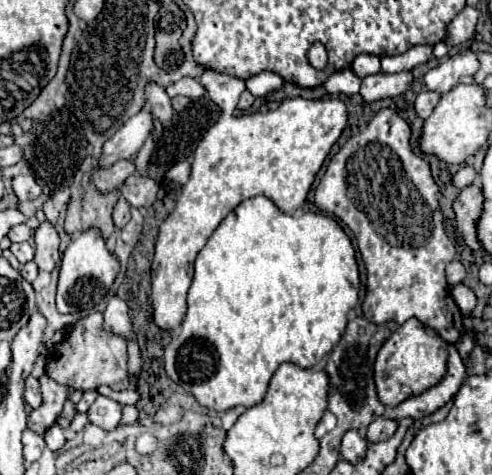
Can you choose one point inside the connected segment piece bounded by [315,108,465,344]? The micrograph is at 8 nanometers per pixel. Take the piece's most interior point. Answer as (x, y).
(383, 190)

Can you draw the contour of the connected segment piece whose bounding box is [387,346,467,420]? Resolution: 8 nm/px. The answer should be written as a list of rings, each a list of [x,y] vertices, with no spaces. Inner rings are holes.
[[[449,346],[449,362],[447,362],[445,378],[437,386],[425,390],[423,394],[407,398],[399,406],[395,406],[387,416],[393,418],[393,420],[401,420],[401,418],[419,420],[419,418],[425,418],[425,416],[433,414],[435,410],[439,410],[441,406],[445,406],[459,392],[465,378],[467,378],[467,368],[465,368],[457,348]]]

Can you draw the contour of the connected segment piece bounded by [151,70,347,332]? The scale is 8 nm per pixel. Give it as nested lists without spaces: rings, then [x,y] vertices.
[[[205,70],[199,78],[201,84],[207,84],[209,96],[219,104],[221,116],[219,120],[205,132],[205,138],[201,138],[195,154],[193,154],[193,166],[191,166],[191,178],[181,188],[175,210],[165,218],[165,222],[159,228],[157,244],[155,244],[155,258],[151,266],[151,288],[153,288],[153,318],[157,326],[163,330],[177,330],[185,318],[187,312],[187,292],[191,288],[193,278],[193,262],[199,254],[199,250],[205,246],[207,238],[215,232],[219,222],[227,218],[239,202],[251,198],[251,196],[269,196],[279,210],[285,214],[293,214],[299,210],[311,190],[311,184],[315,180],[315,174],[319,172],[323,160],[331,152],[333,144],[339,140],[341,132],[347,126],[347,106],[339,98],[329,100],[305,100],[305,98],[289,98],[283,100],[279,108],[269,112],[253,112],[245,116],[233,116],[233,110],[237,108],[239,99],[246,89],[245,81],[231,74]]]

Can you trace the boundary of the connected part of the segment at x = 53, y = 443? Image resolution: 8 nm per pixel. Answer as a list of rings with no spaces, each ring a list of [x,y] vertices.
[[[55,424],[55,426],[51,426],[47,432],[45,432],[45,444],[47,444],[47,448],[49,450],[61,450],[63,448],[63,444],[67,442],[67,438],[65,438],[65,432],[59,428],[59,424]]]

